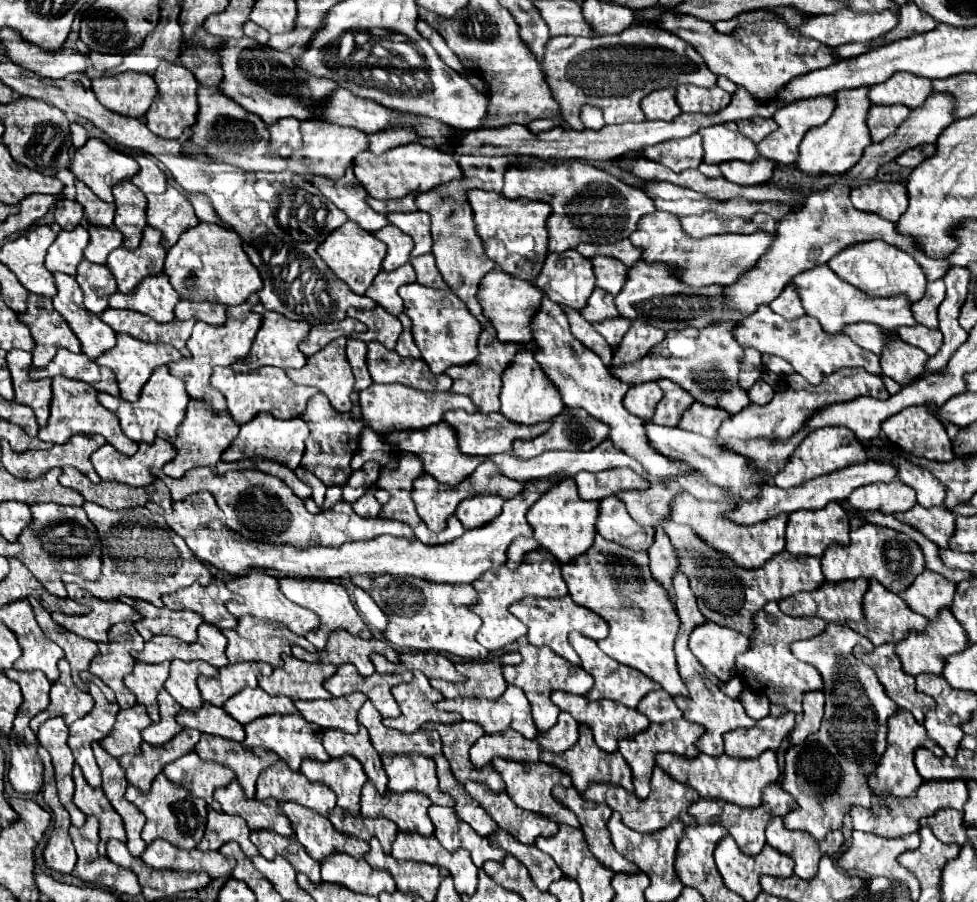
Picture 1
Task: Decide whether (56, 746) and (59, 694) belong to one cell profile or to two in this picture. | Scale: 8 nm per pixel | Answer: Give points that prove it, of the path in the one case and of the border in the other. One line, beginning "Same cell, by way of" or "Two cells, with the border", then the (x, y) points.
Two cells, with the border (37, 734), (40, 725), (44, 721), (57, 716), (65, 720), (66, 725), (69, 726)

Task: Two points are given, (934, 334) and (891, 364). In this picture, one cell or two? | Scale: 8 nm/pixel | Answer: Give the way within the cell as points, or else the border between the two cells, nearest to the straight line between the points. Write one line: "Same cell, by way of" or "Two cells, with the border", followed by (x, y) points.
Two cells, with the border (897, 338), (899, 340), (905, 341), (906, 343), (909, 343), (910, 345), (913, 345), (914, 347), (922, 349), (922, 351), (925, 351), (929, 356)

